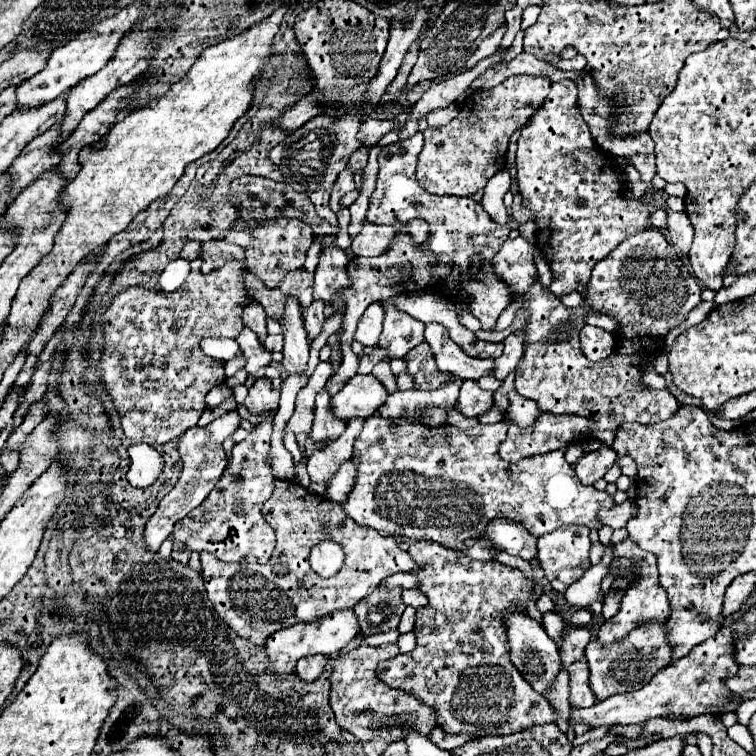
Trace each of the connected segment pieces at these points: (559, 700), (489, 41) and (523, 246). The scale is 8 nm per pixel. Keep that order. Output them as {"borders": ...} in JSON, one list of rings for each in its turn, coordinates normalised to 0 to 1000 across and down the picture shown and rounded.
{"borders":[[[[742,885],[737,893],[737,901],[731,901],[731,917],[726,917],[724,927],[739,940],[737,948],[737,959],[745,970],[750,970],[753,959],[750,959],[750,948],[753,948],[753,890],[750,885]]],[[[665,30],[665,33],[657,38],[657,44],[649,44],[647,49],[642,49],[642,52],[636,54],[636,60],[631,62],[631,67],[628,67],[628,70],[620,75],[618,89],[626,89],[626,86],[631,86],[631,81],[634,81],[634,78],[647,75],[649,70],[655,70],[655,65],[660,62],[660,57],[663,57],[663,52],[665,52],[668,41],[671,41],[671,33]]],[[[692,313],[671,316],[660,335],[652,340],[655,361],[673,374],[681,388],[694,388],[697,377],[702,377],[710,366],[710,356],[705,348],[708,324]]]]}

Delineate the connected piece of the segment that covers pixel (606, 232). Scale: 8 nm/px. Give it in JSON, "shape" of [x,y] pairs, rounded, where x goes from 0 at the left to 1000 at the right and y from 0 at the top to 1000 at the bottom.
{"shape":[[[758,107],[731,110],[721,136],[689,171],[689,181],[684,187],[687,255],[700,266],[700,276],[708,282],[705,292],[713,303],[710,327],[729,353],[731,372],[726,377],[726,385],[737,393],[763,385],[763,377],[776,377],[790,340],[800,340],[821,319],[827,319],[827,313],[858,303],[861,287],[861,271],[853,263],[829,263],[824,258],[821,247],[827,247],[827,242],[819,237],[821,229],[811,216],[808,205],[798,197],[790,197],[787,187],[782,184],[779,168],[774,165],[761,136],[761,123],[763,115]]]}

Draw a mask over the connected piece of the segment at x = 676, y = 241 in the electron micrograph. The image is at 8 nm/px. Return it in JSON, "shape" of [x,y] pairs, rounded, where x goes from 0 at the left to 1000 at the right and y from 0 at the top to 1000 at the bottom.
{"shape":[[[877,274],[877,276],[882,276],[882,282],[885,282],[885,287],[882,287],[882,306],[885,306],[888,324],[898,335],[909,337],[911,329],[914,329],[917,306],[919,306],[917,298],[914,298],[914,292],[911,292],[911,287],[906,282],[893,282],[885,274]]]}

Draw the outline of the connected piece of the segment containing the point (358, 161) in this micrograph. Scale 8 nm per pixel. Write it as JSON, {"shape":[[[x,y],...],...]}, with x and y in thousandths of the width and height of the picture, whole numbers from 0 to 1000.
{"shape":[[[472,197],[472,200],[467,200],[467,202],[464,202],[462,216],[459,216],[459,224],[462,224],[464,229],[475,229],[475,226],[478,226],[478,224],[485,218],[485,210],[488,210],[485,200]]]}

